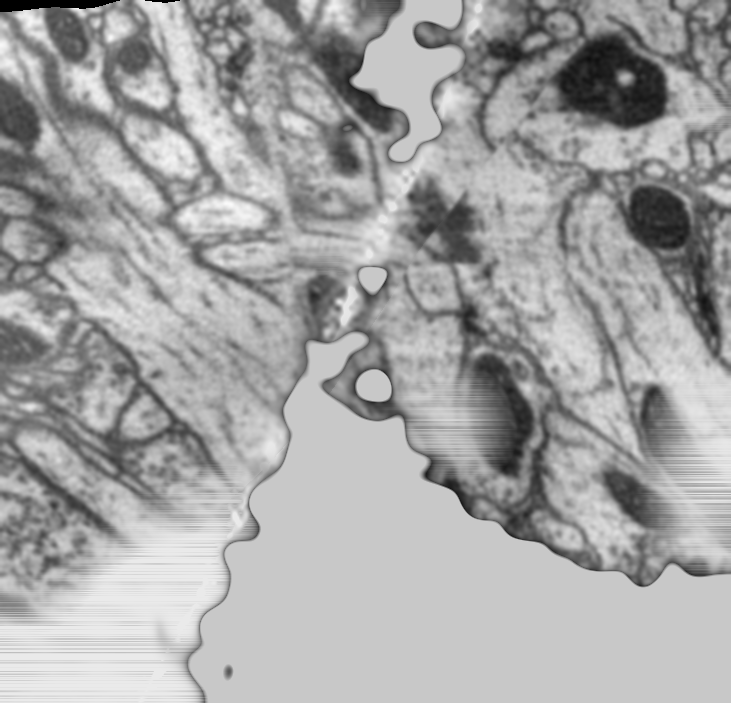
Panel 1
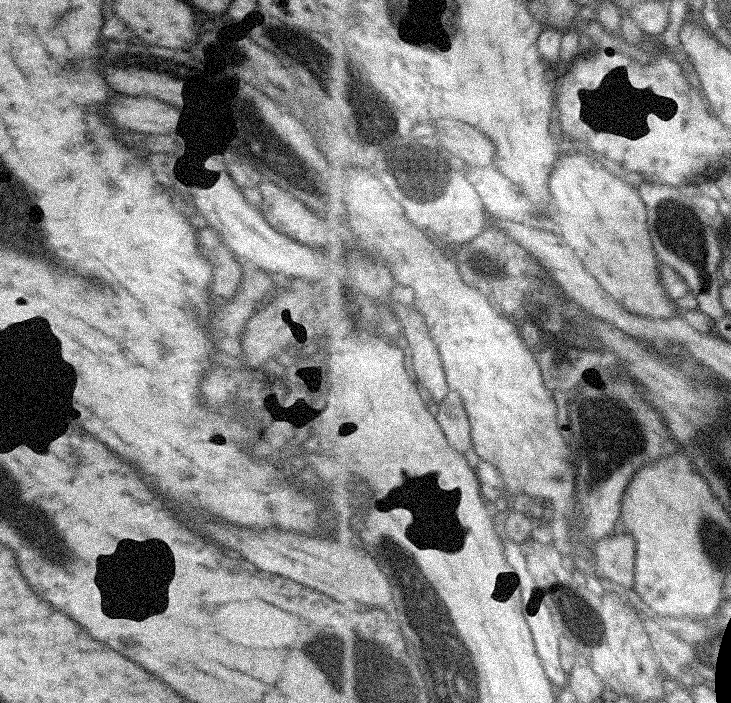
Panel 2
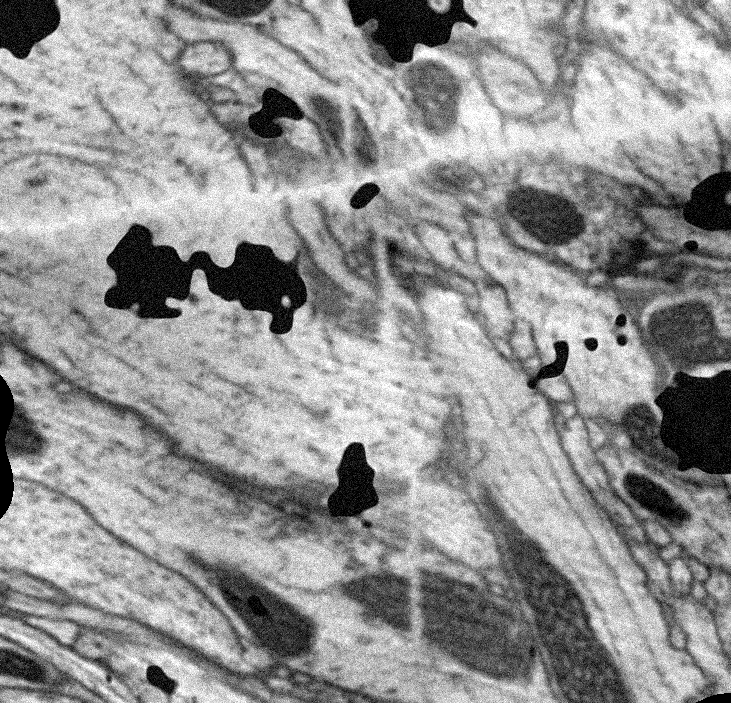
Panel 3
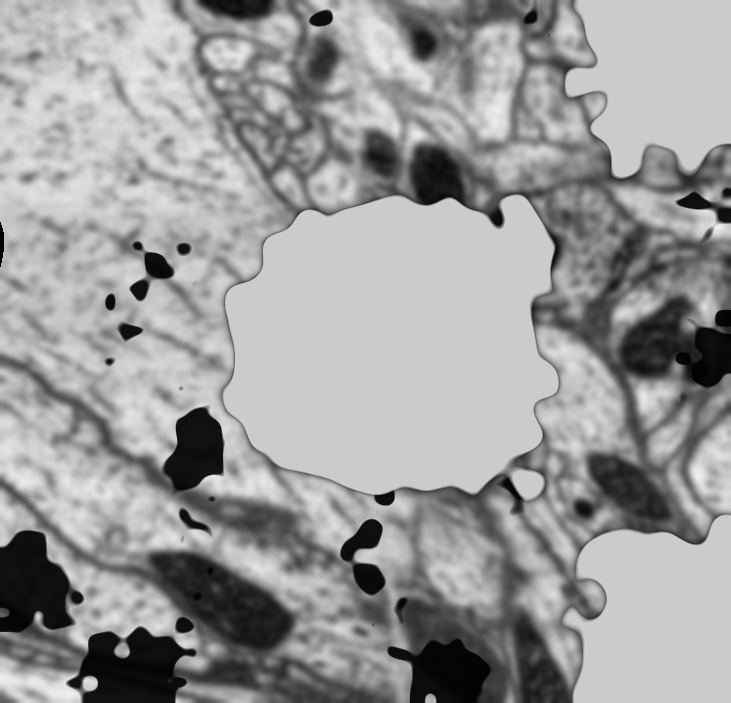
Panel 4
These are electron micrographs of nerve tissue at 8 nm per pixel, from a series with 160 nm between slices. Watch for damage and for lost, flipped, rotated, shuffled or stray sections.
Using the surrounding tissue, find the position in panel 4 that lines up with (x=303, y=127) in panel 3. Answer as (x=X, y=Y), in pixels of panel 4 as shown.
(x=307, y=128)

